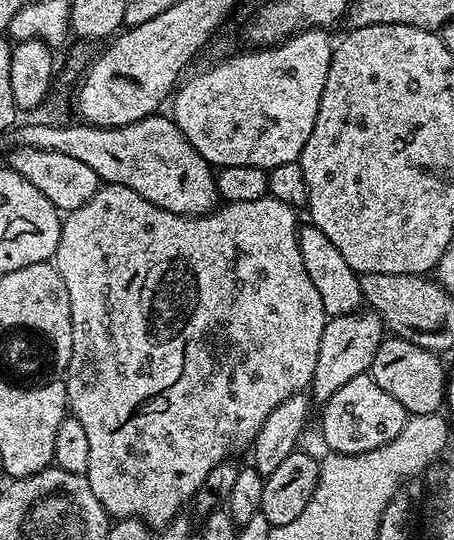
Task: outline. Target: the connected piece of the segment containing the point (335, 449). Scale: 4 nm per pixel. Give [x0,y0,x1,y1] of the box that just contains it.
[320,373,409,454]

